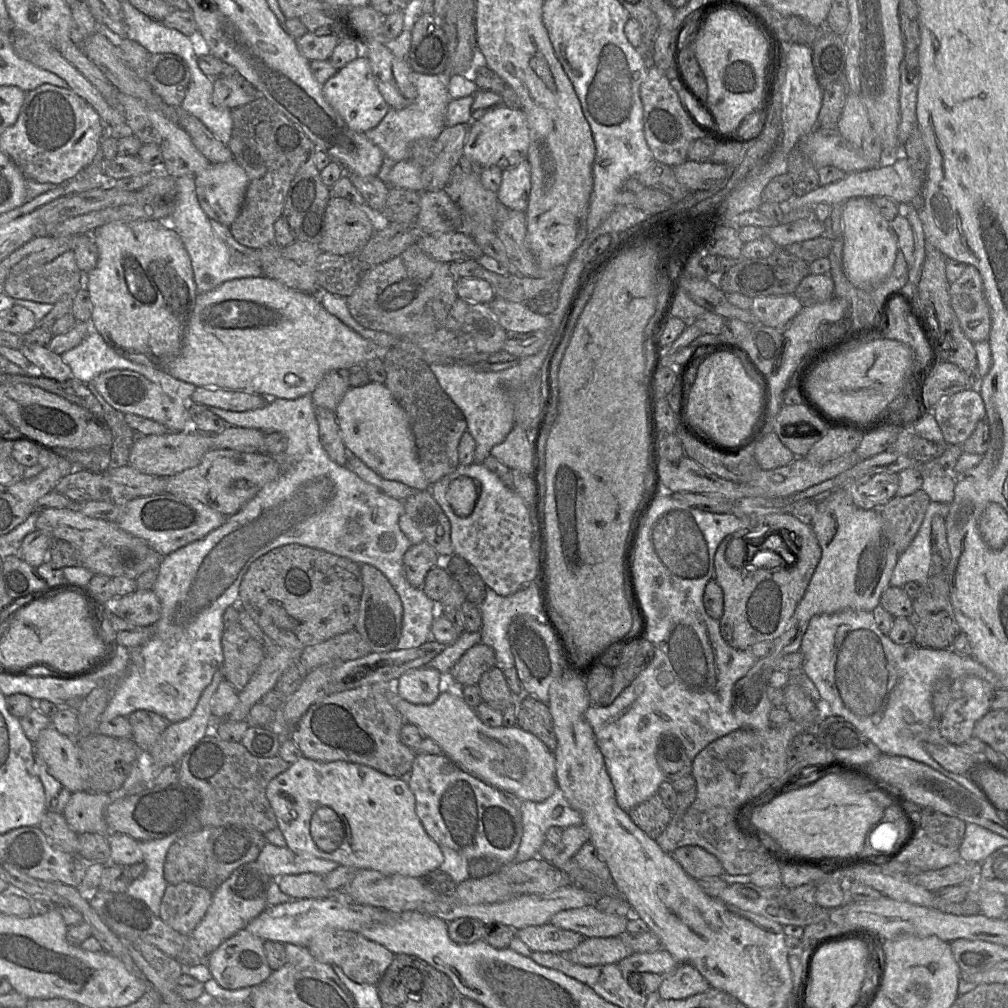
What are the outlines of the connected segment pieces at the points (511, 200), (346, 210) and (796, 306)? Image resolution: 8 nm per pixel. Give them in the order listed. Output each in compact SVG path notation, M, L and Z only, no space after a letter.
M527 158L502 171L502 180L497 196L506 207L525 212L530 190L531 169Z
M332 195L326 211L321 252L355 255L374 234L367 214L348 199Z
M794 294L758 296L752 298L751 312L765 326L784 329L802 310L803 305Z

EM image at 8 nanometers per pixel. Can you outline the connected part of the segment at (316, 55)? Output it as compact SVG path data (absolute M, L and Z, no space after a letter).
M319 29L315 32L306 31L296 41L299 52L309 61L313 61L328 60L341 39L336 33Z

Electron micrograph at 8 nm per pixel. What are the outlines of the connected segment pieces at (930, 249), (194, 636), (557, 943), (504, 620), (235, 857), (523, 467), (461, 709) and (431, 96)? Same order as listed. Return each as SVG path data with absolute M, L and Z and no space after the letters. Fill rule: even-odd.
M928 242L925 243L925 260L918 283L920 316L930 329L937 355L940 359L961 368L973 380L972 388L977 388L979 380L977 380L977 357L974 343L963 333L951 306L949 296L950 282L947 280L945 274L946 262L947 258L935 246Z
M312 396L295 399L270 398L263 408L245 412L206 408L230 427L257 429L265 434L282 434L287 441L286 449L282 454L272 456L280 464L280 474L264 485L237 513L227 517L220 527L163 556L152 589L161 604L160 619L153 624L154 632L150 640L141 646L129 648L128 667L101 714L100 721L110 721L118 716L128 717L137 710L155 712L170 723L187 719L194 711L202 692L223 665L223 613L229 606L238 605L243 576L255 560L275 548L289 544L322 550L359 565L368 564L380 570L399 595L403 607L401 636L396 650L413 649L431 639L431 625L438 614L439 604L428 598L422 588L412 586L405 577L403 559L412 543L399 527L399 518L404 514L403 502L367 483L347 466L338 465L331 460L320 441ZM383 536L389 536L393 540L392 550L381 549L380 540Z
M551 923L527 926L515 932L532 952L567 953L585 938L580 933L556 927Z
M535 581L528 584L526 588L522 588L509 596L500 596L492 589L486 587L486 594L479 605L482 625L480 628L481 642L489 646L495 654L495 667L501 670L515 667L514 658L510 649L508 640L508 626L514 617L518 616L532 616L538 621L543 622L540 613L540 604L538 597L538 590Z
M203 827L180 837L169 847L164 862L164 879L167 884L189 882L213 892L234 870L256 861L266 843L264 834L251 827Z
M515 425L505 440L493 447L491 455L511 470L519 470L533 478L537 459L535 445L529 435L530 432Z
M393 685L385 687L385 694L389 702L402 715L405 723L417 726L424 737L434 740L442 749L442 754L450 758L464 771L498 788L507 796L513 796L519 800L542 802L549 798L558 788L555 778L554 753L550 752L539 738L521 729L518 725L513 727L486 726L479 719L475 710L464 701L458 689L453 686L449 689L443 689L435 702L429 705L409 703L397 694Z
M413 70L411 80L417 89L416 99L402 109L390 107L378 125L365 132L366 137L382 150L385 157L398 162L412 158L416 142L436 139L447 126L471 123L473 95L451 99L447 91L448 79L446 72L426 74Z

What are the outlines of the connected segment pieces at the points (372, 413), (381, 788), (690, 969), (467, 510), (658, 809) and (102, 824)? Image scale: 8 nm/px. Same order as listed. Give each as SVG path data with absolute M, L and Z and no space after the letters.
M371 381L362 387L350 387L334 413L349 453L385 479L402 482L417 491L430 489L417 458L408 416L384 384Z
M303 757L291 764L287 770L269 782L266 788L266 796L275 813L278 823L277 827L281 830L286 840L286 847L297 853L311 854L318 858L336 862L340 866L347 866L355 869L371 869L383 874L398 874L416 878L420 878L422 875L438 869L443 863L444 856L440 846L430 838L417 816L416 799L409 784L402 781L399 777L388 776L362 764L344 761L325 763Z
M679 964L661 983L658 993L661 1000L678 1000L706 992L710 988L707 980L693 966Z
M461 476L451 482L447 500L457 516L466 517L471 514L479 495L479 483L472 477Z
M655 794L627 812L632 821L650 838L656 839L669 824L673 812Z
M78 791L72 793L63 810L63 816L77 834L112 833L105 820L105 810L113 801L113 795Z

